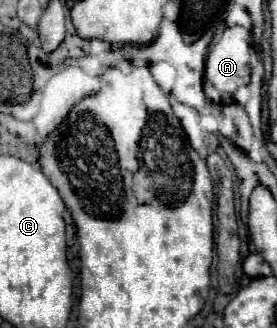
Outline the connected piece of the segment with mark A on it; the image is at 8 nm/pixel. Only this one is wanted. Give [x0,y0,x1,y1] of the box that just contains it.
[205,26,251,94]

